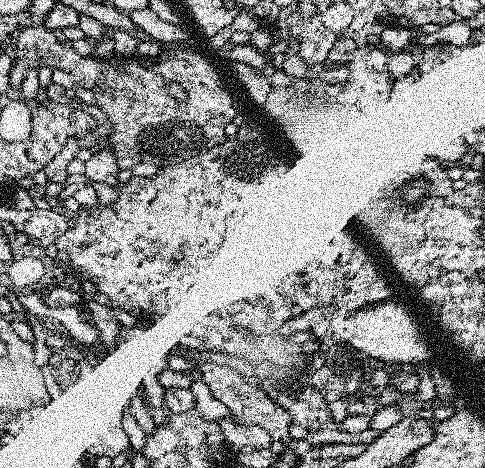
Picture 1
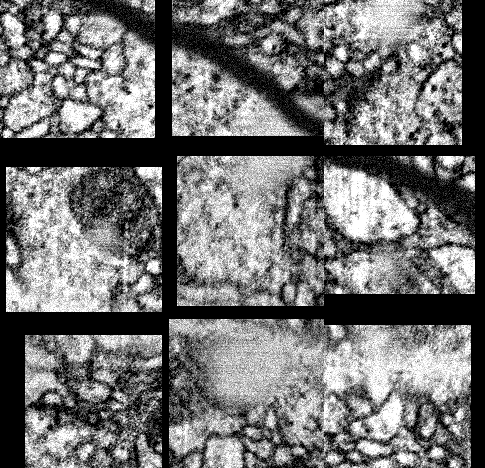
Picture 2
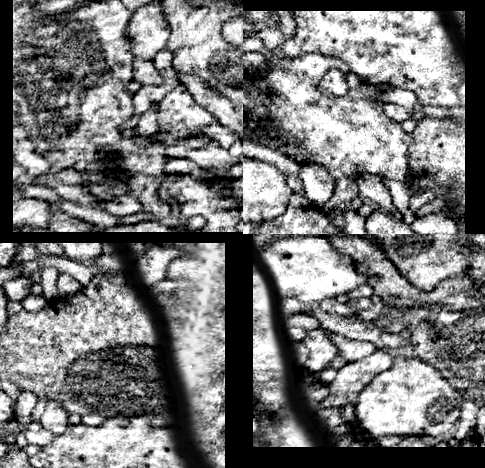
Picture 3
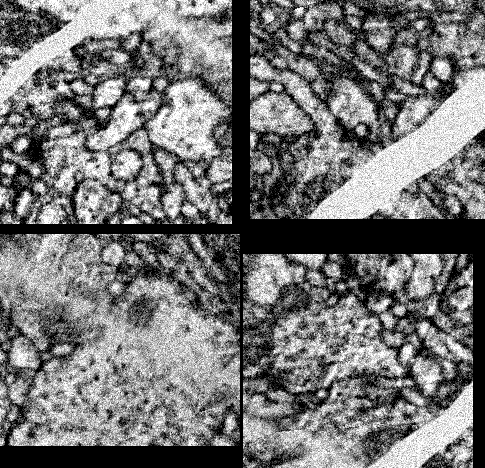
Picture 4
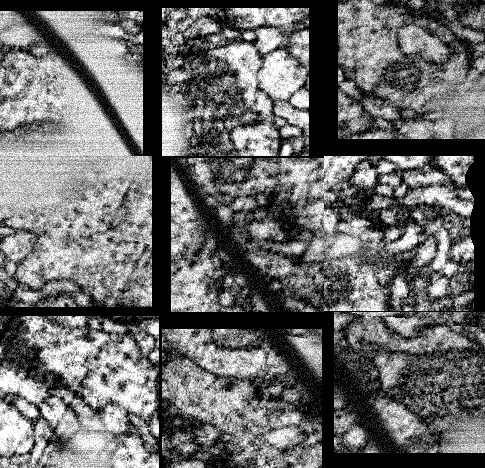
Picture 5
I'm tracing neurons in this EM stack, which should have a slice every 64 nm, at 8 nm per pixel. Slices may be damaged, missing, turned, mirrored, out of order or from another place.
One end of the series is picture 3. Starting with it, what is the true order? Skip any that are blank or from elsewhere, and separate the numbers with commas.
3, 5, 2, 4, 1

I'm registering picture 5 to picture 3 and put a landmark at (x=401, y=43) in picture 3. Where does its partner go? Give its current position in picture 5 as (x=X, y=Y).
(x=140, y=263)

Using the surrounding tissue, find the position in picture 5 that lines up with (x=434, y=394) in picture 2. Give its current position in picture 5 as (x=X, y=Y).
(x=417, y=261)

